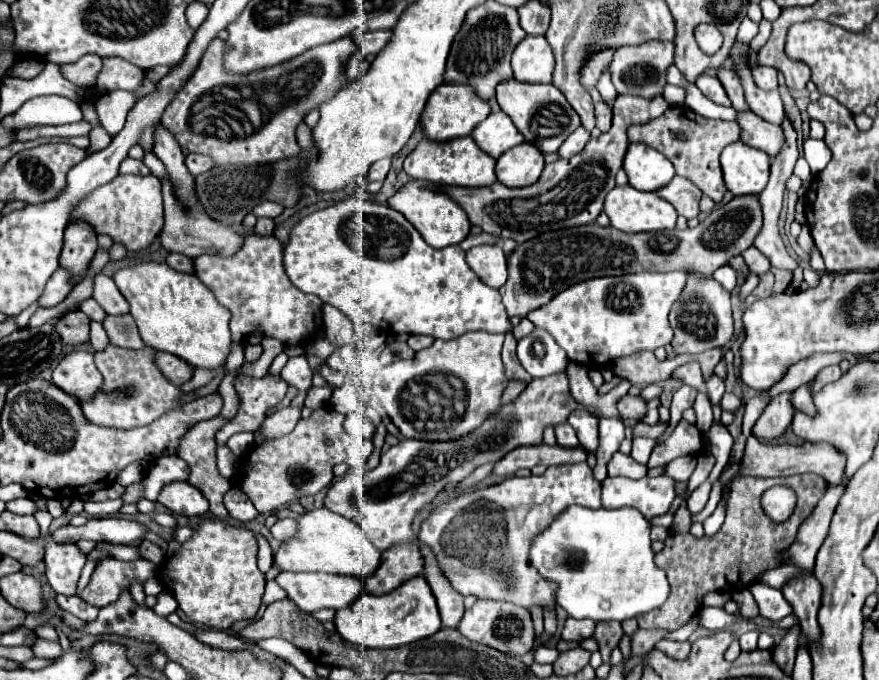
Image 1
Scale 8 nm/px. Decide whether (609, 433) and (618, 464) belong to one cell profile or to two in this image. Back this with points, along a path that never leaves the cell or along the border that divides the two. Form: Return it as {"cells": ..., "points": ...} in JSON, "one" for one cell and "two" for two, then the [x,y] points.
{"cells":"two","points":[[609,476],[607,472],[607,462],[612,458],[612,455],[614,455],[616,451],[619,451]]}

